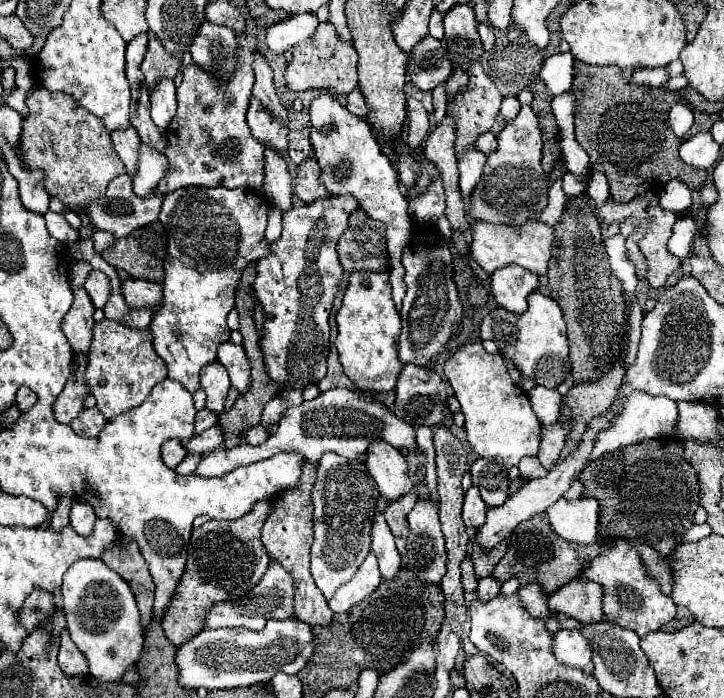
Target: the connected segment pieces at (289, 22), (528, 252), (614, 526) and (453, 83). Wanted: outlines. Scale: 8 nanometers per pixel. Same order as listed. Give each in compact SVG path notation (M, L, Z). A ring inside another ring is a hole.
M311 13L289 17L289 19L279 21L267 29L266 44L269 45L271 51L283 53L283 51L291 49L293 45L313 37L317 25L319 25L319 21Z
M529 221L523 227L507 227L507 225L489 225L489 223L475 223L473 229L473 243L471 243L471 257L487 271L493 273L505 265L521 265L537 275L547 273L547 263L551 259L553 249L553 227L541 221Z
M673 437L661 441L649 439L605 453L587 465L579 479L585 485L583 497L593 497L601 503L599 521L611 535L647 539L647 545L663 557L683 543L683 535L693 525L693 515L699 507L697 471L685 461L681 441ZM611 455L619 455L621 459L611 459Z
M455 69L455 73L447 81L447 97L451 99L457 91L461 91L467 85L467 75L461 69Z

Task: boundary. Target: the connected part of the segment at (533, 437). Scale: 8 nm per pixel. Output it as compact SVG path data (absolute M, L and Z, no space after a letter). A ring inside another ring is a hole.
M481 343L465 345L445 361L443 373L447 375L455 397L461 403L467 439L475 453L481 457L501 457L507 467L517 465L523 457L537 457L541 423L531 409L527 393L507 375L503 357L499 353L487 353Z

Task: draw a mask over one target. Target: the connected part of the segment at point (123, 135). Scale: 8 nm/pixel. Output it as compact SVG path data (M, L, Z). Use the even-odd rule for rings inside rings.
M133 125L129 129L111 131L111 143L113 143L113 149L119 155L119 159L125 163L127 175L133 177L137 171L137 151L139 151L139 143L141 143Z

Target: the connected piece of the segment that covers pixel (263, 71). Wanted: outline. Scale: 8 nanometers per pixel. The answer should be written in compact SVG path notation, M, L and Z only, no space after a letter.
M263 55L255 57L253 63L255 69L255 85L253 85L253 97L259 99L267 111L273 113L273 117L277 117L277 121L281 121L283 125L289 123L287 117L287 109L281 105L279 97L275 95L275 87L273 87L273 69L269 67L267 59Z

